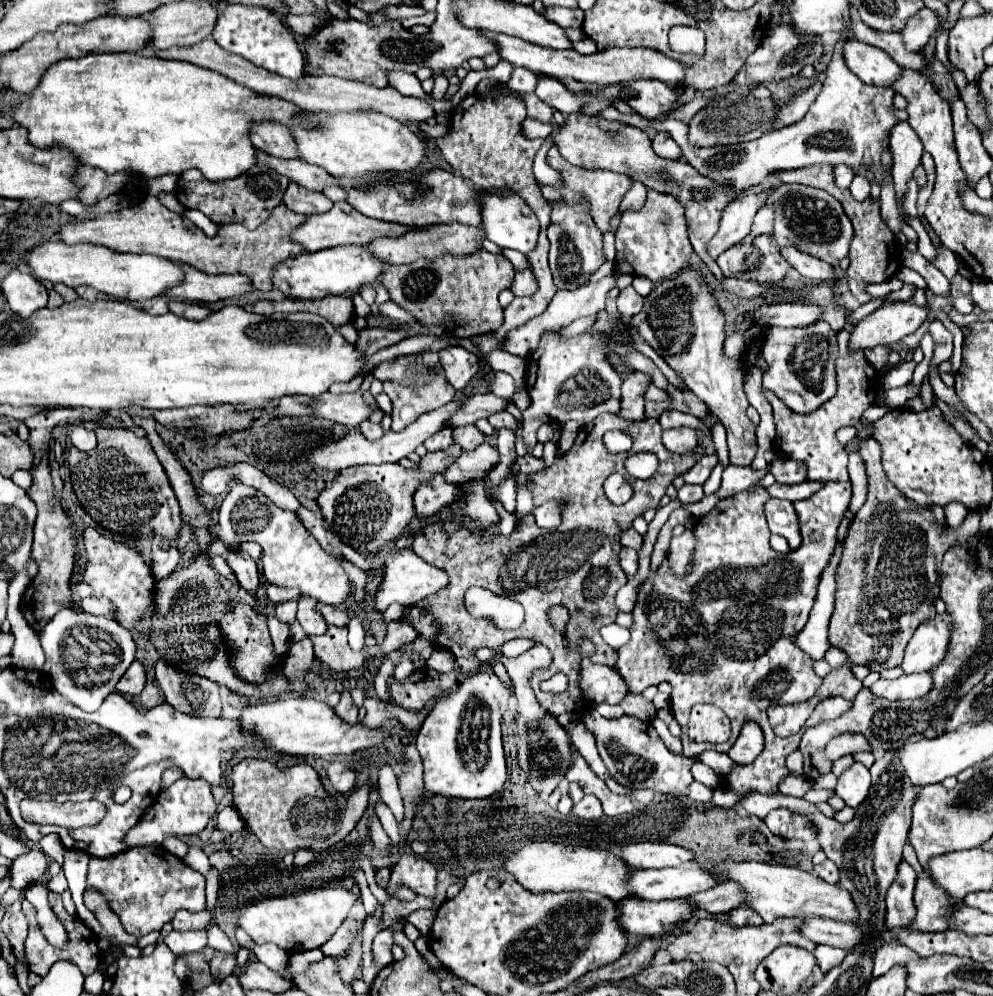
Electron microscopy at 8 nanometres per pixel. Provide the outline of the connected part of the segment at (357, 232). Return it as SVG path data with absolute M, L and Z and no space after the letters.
M338 202L332 206L332 210L324 212L324 214L314 214L306 220L306 224L298 226L292 232L292 240L302 244L308 252L318 252L318 250L326 250L326 248L334 248L334 246L342 246L342 244L360 244L366 246L376 238L382 236L402 236L408 234L410 230L414 230L416 226L404 226L404 224L394 224L394 222L384 222L384 220L374 220L368 216L362 216L358 210L350 208L350 204L346 202Z

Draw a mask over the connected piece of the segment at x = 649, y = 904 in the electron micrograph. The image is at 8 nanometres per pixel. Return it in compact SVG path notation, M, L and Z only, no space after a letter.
M626 898L618 904L622 916L620 926L630 934L642 936L662 936L672 930L676 924L690 920L696 912L696 906L690 904L688 898L678 900L642 900L642 898Z

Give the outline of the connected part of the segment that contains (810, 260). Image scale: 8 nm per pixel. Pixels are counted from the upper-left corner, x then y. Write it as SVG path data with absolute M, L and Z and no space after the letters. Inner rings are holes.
M782 248L782 256L806 278L806 282L816 284L816 282L828 282L836 278L834 266L828 262L822 262L810 254L798 252L796 248Z

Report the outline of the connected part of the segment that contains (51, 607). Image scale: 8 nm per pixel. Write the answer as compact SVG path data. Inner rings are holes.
M44 454L40 466L32 468L32 486L28 488L28 496L30 500L34 500L34 504L38 506L38 518L34 524L34 562L38 564L38 574L32 578L30 586L26 588L24 596L22 596L22 604L20 610L26 618L26 622L34 628L34 630L42 630L56 612L60 612L62 608L74 608L72 602L72 592L70 592L70 578L74 572L74 556L76 556L76 542L74 542L74 530L72 530L72 522L68 520L66 510L62 508L62 504L54 504L54 484L50 478L50 468L48 468L48 456Z

